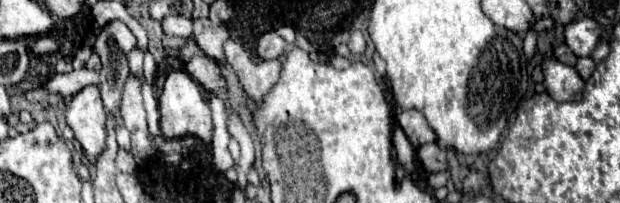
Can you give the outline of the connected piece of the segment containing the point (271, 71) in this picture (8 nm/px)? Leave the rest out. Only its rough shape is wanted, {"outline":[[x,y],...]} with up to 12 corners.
{"outline":[[226,41],[242,93],[260,107],[280,77],[280,61],[254,63],[242,45]]}

